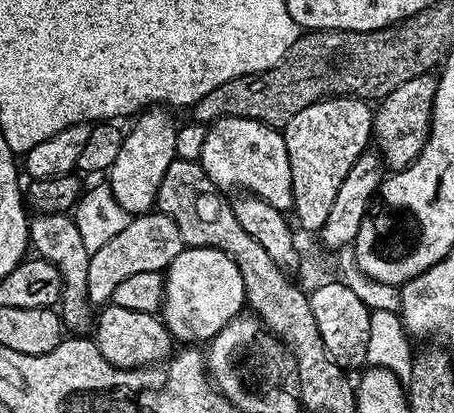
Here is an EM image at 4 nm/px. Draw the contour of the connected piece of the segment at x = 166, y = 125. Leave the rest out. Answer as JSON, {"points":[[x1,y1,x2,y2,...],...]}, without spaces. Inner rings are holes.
{"points":[[151,106,134,117,135,125,126,129,121,151,117,154,117,162,109,170,109,183,113,190,113,198,121,202,125,211,142,214,156,207,157,190,161,186,161,178,165,178,165,170,177,159,175,155,175,134,177,124,171,121,170,111,159,106]]}

